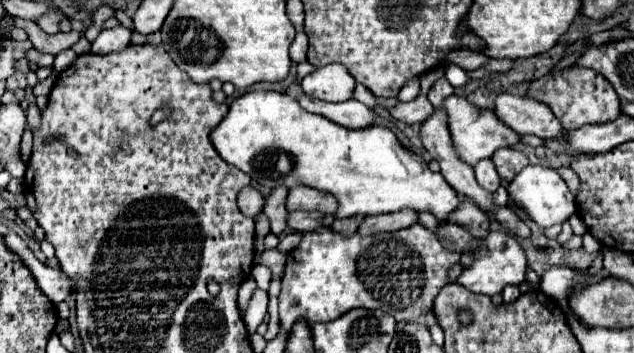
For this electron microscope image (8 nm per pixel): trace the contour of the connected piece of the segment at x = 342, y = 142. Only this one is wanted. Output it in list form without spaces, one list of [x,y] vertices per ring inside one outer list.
[[[258,89],[238,97],[228,115],[210,135],[224,161],[252,173],[264,187],[308,185],[332,193],[338,201],[338,217],[380,215],[400,209],[430,211],[440,221],[460,205],[456,191],[440,173],[432,173],[422,157],[400,145],[396,135],[380,125],[368,129],[344,129],[322,115],[304,111],[286,93]]]

